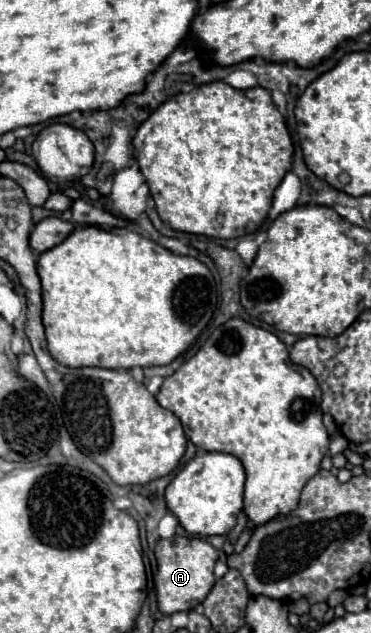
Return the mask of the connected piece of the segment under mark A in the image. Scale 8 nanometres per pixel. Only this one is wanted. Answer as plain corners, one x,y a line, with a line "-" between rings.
174,536
160,540
156,546
157,573
154,576
158,610
162,614
194,610
214,586
214,564
218,560
216,548
202,538

